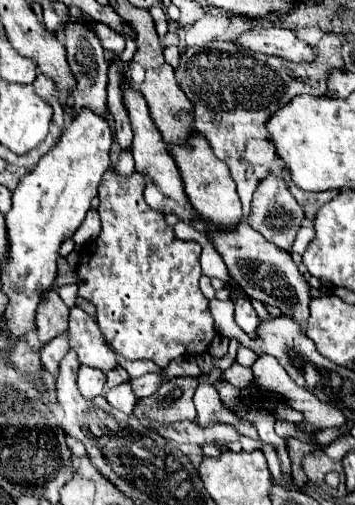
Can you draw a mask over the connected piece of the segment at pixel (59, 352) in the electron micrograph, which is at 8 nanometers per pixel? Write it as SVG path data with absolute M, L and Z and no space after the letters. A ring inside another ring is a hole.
M61 333L55 339L51 339L49 343L45 343L43 351L41 351L41 359L43 359L45 369L49 373L57 373L59 371L59 361L67 355L67 351L69 351L67 333Z

